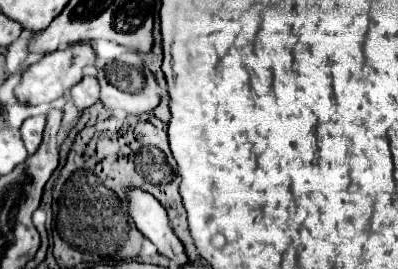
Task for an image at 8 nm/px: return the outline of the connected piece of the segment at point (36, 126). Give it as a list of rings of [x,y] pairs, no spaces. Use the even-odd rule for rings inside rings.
[[[33,116],[33,118],[27,118],[23,122],[23,142],[25,142],[25,148],[29,154],[35,154],[35,150],[39,148],[41,140],[43,140],[43,128],[45,128],[45,116]]]

